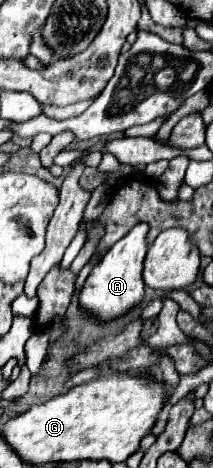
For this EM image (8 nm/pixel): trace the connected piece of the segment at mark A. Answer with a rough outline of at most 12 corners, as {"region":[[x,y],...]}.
{"region":[[148,224],[84,282],[82,308],[112,320],[142,302]]}

